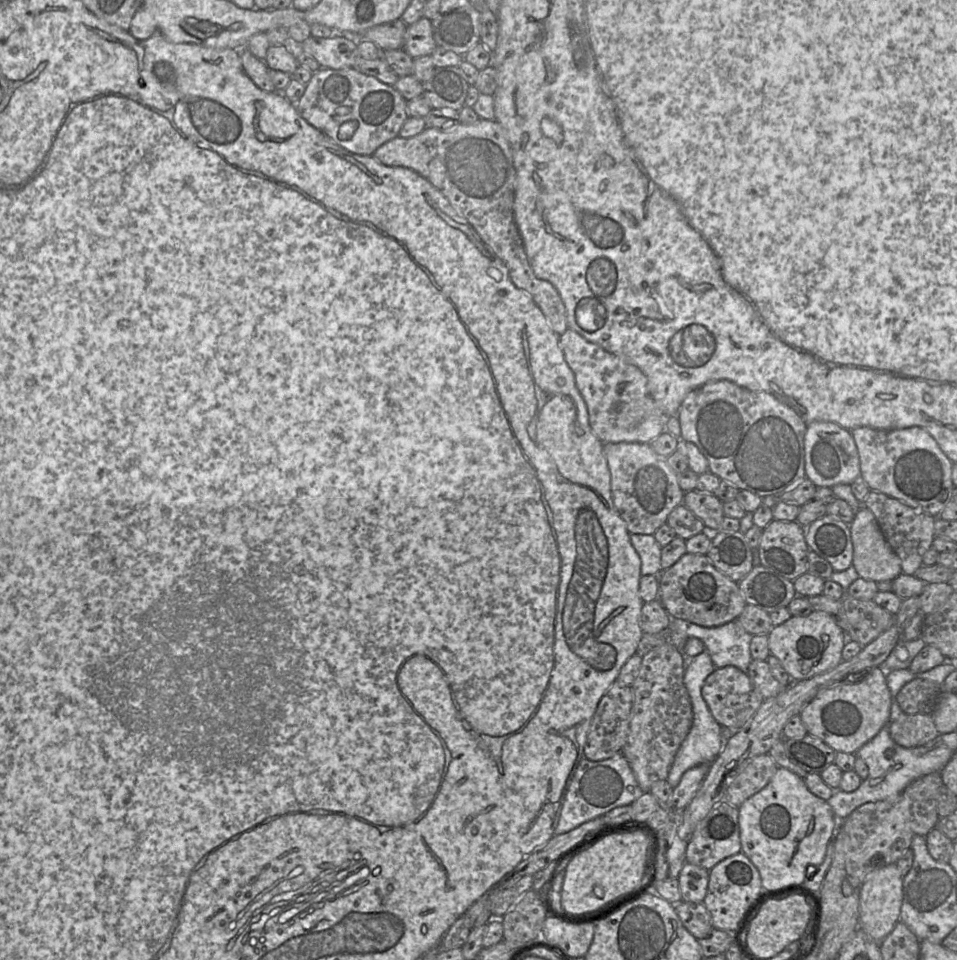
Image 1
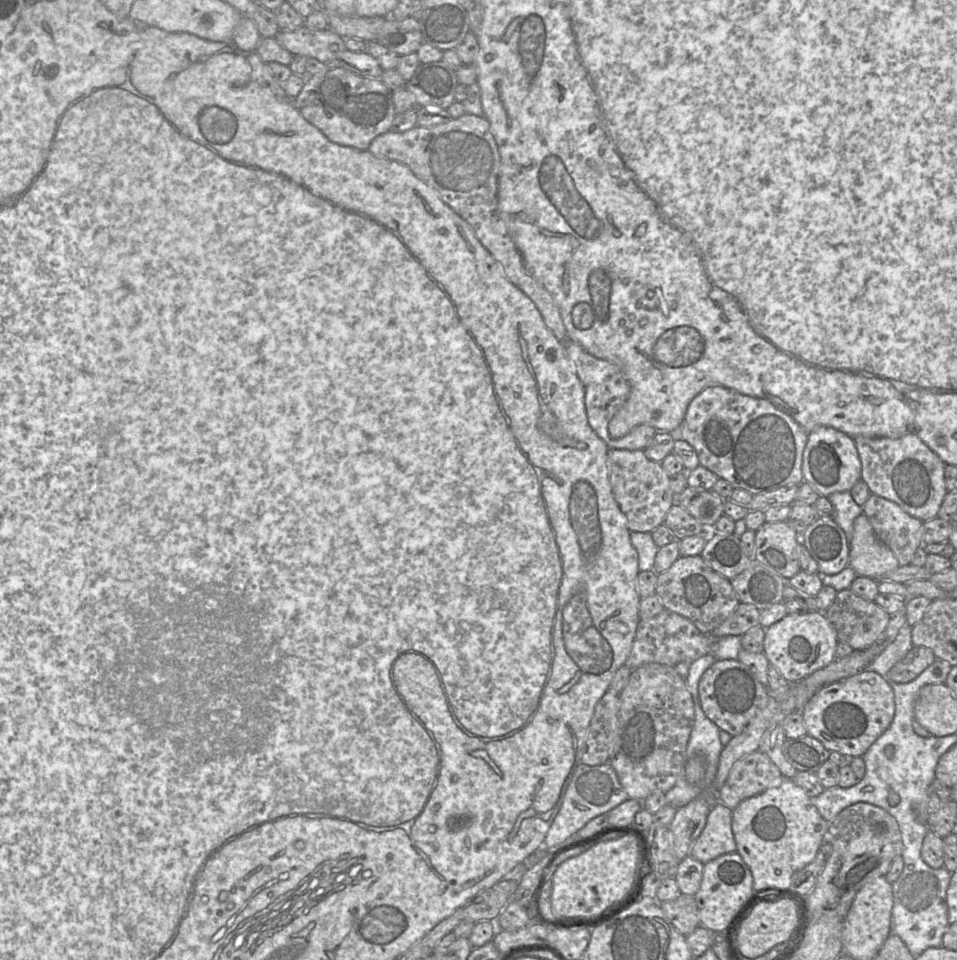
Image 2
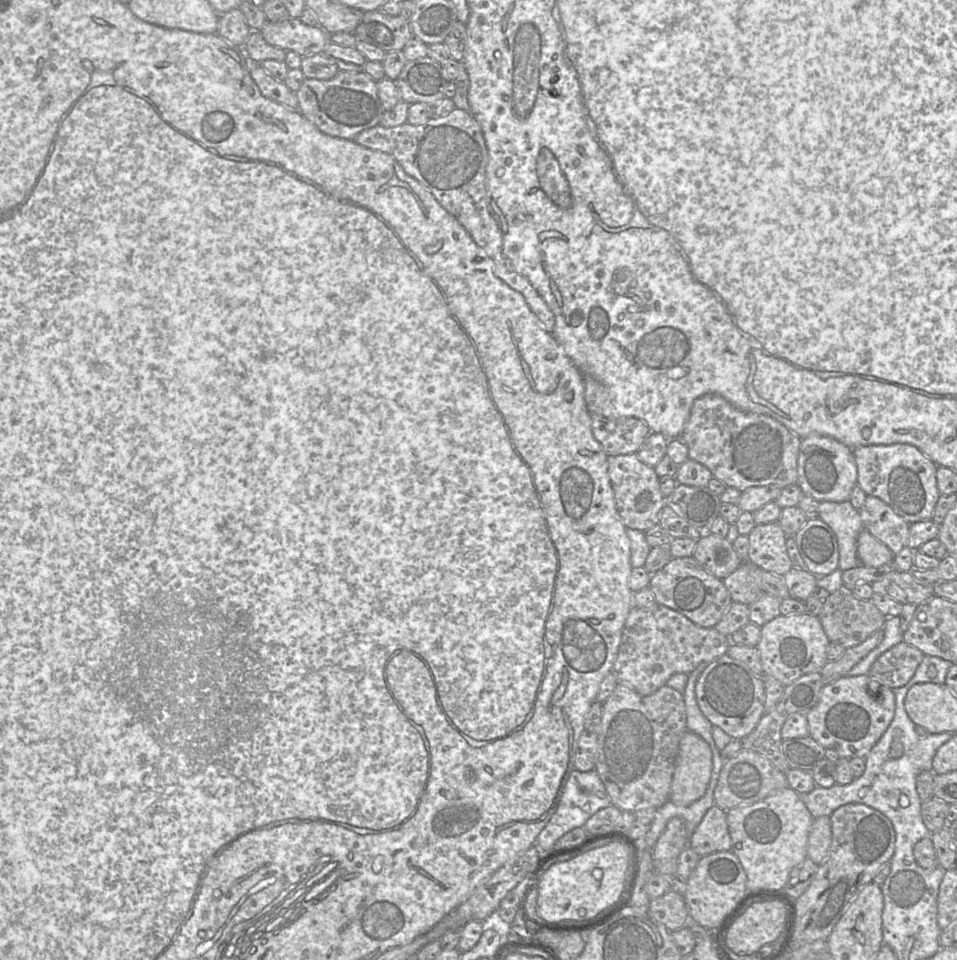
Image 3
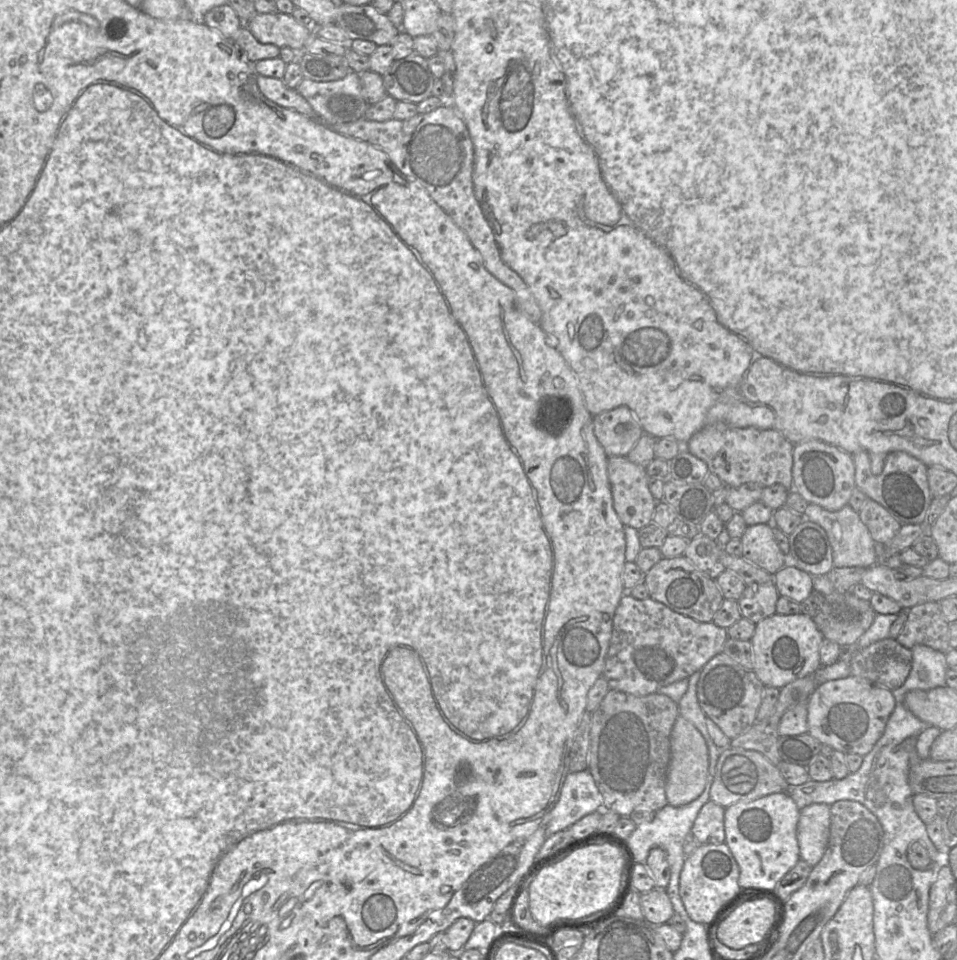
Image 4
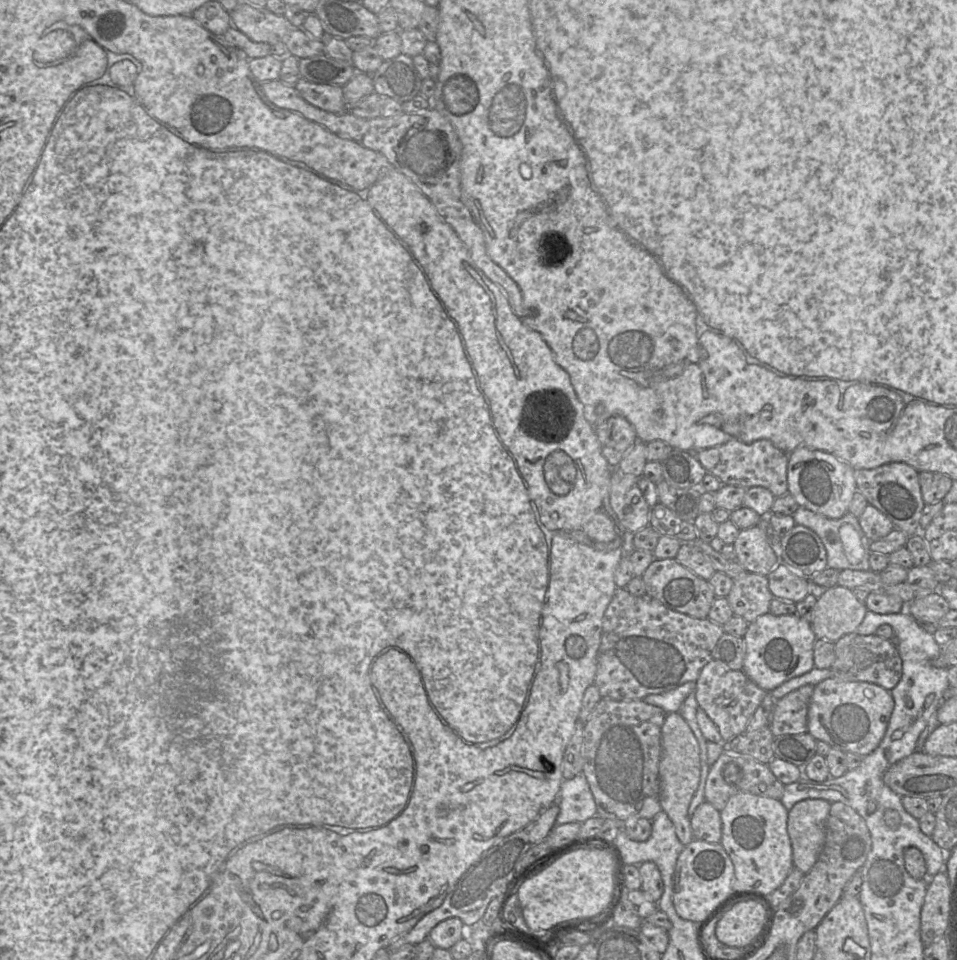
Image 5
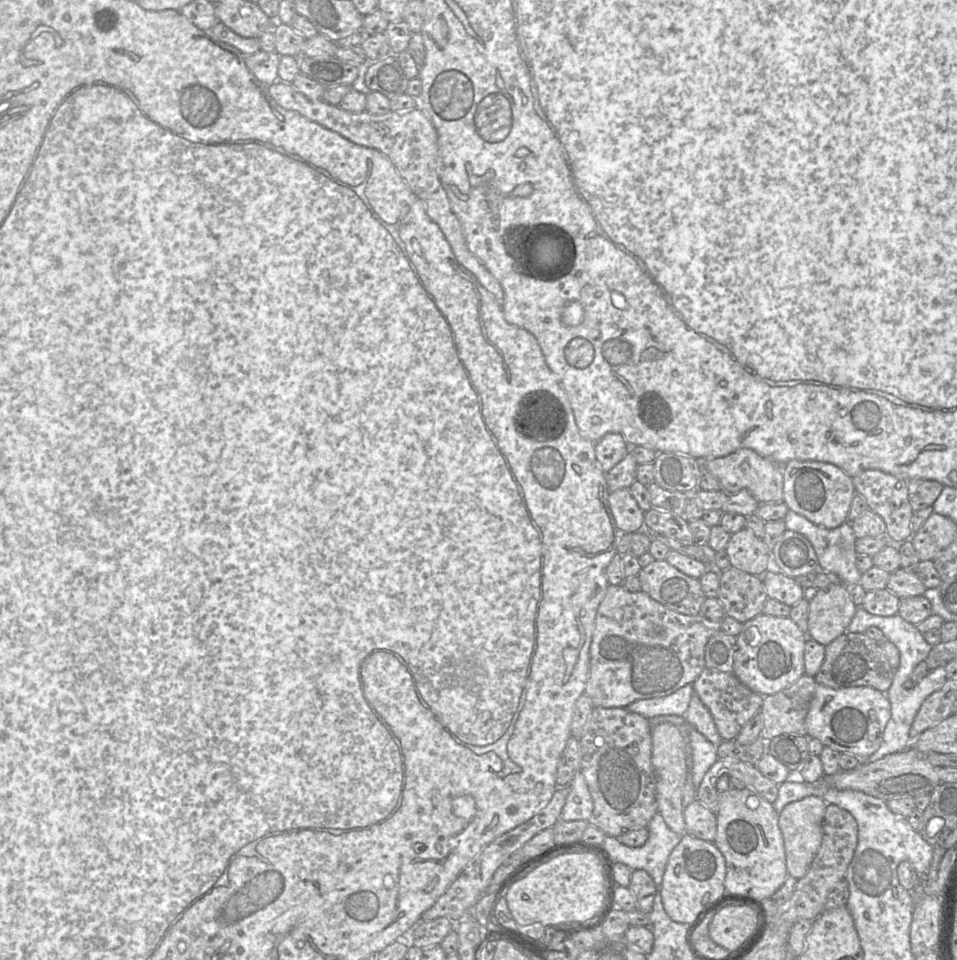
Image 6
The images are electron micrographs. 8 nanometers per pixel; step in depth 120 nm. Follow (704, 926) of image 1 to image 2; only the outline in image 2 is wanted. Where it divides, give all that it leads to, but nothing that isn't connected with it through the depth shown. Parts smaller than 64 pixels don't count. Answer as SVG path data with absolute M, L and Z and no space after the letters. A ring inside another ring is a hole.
M680 893L674 900L660 903L672 925L684 936L700 926L699 910L694 896Z

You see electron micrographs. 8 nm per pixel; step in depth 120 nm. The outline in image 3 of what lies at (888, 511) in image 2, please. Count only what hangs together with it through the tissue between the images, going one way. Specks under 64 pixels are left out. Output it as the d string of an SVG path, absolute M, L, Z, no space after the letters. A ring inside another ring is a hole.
M867 495L859 509L863 526L895 555L907 547L910 524L878 497Z

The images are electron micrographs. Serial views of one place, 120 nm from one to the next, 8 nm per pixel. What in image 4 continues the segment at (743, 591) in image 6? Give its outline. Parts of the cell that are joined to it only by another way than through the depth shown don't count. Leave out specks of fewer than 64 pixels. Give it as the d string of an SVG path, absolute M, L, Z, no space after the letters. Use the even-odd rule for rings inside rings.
M774 583L748 585L737 601L741 616L757 624L776 614L776 603L780 597Z

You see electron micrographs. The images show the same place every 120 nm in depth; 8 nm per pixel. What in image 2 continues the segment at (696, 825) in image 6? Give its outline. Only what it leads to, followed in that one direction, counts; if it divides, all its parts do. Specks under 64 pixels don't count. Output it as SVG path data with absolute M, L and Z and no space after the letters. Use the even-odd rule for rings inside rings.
M715 802L705 827L690 849L689 855L705 864L723 854L737 851L732 832L732 812L723 803Z

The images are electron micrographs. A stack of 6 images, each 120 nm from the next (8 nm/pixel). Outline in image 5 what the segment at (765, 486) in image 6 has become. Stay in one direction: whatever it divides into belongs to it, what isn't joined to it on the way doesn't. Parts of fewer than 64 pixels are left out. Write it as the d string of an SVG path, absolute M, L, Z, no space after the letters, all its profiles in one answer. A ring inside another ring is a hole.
M731 439L721 445L693 452L707 473L716 476L724 485L767 488L776 498L788 493L788 455L768 439L750 443Z

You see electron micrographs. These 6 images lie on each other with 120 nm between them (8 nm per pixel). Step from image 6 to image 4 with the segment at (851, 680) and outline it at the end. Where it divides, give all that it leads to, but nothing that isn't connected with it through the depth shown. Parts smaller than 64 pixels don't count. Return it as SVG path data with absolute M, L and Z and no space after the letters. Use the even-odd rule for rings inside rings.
M885 638L877 641L859 652L852 652L850 673L862 677L877 686L893 691L901 687L908 678L912 668L912 651L902 646L896 639Z

